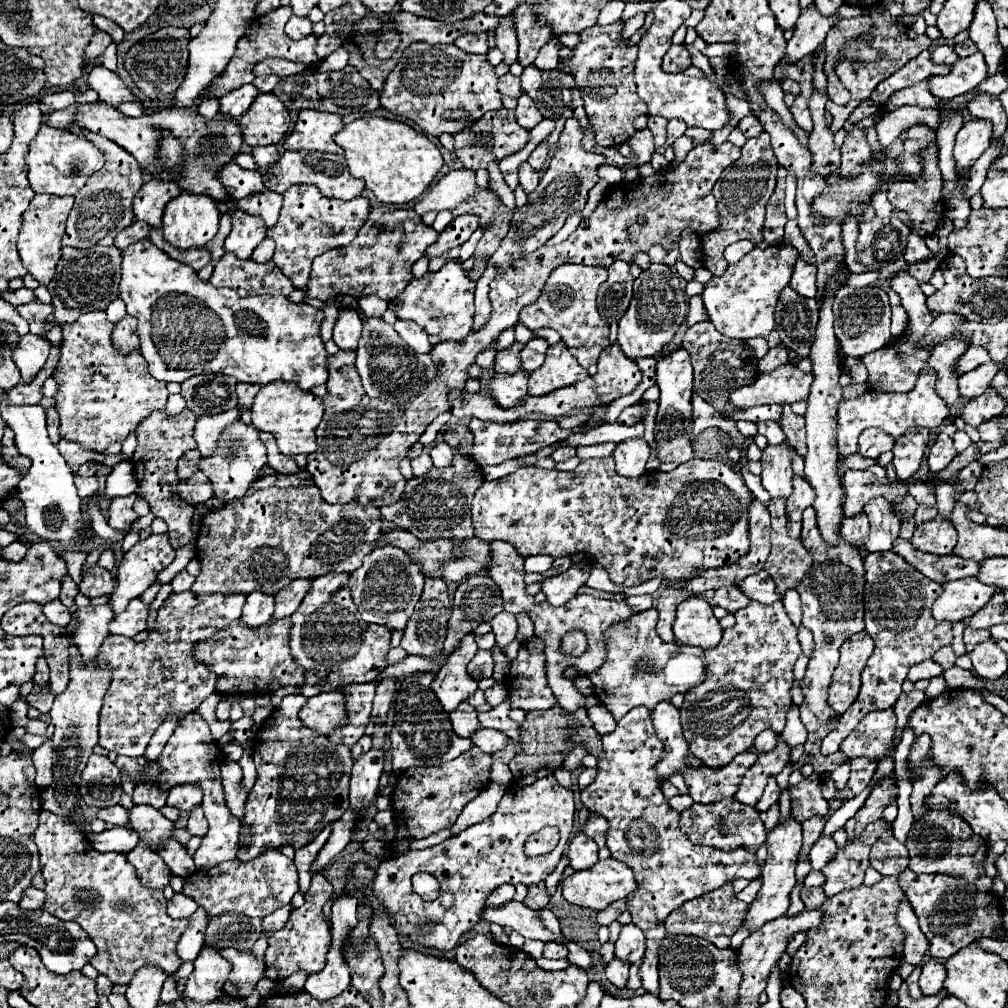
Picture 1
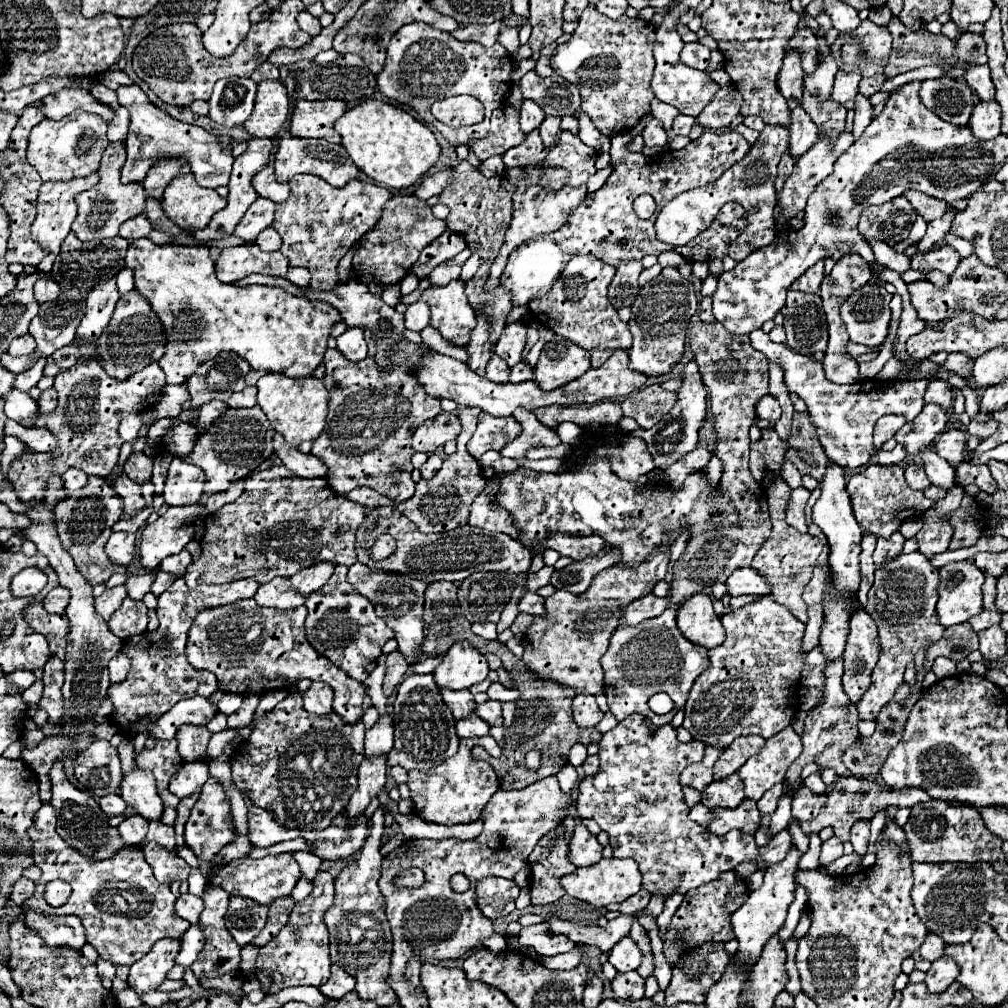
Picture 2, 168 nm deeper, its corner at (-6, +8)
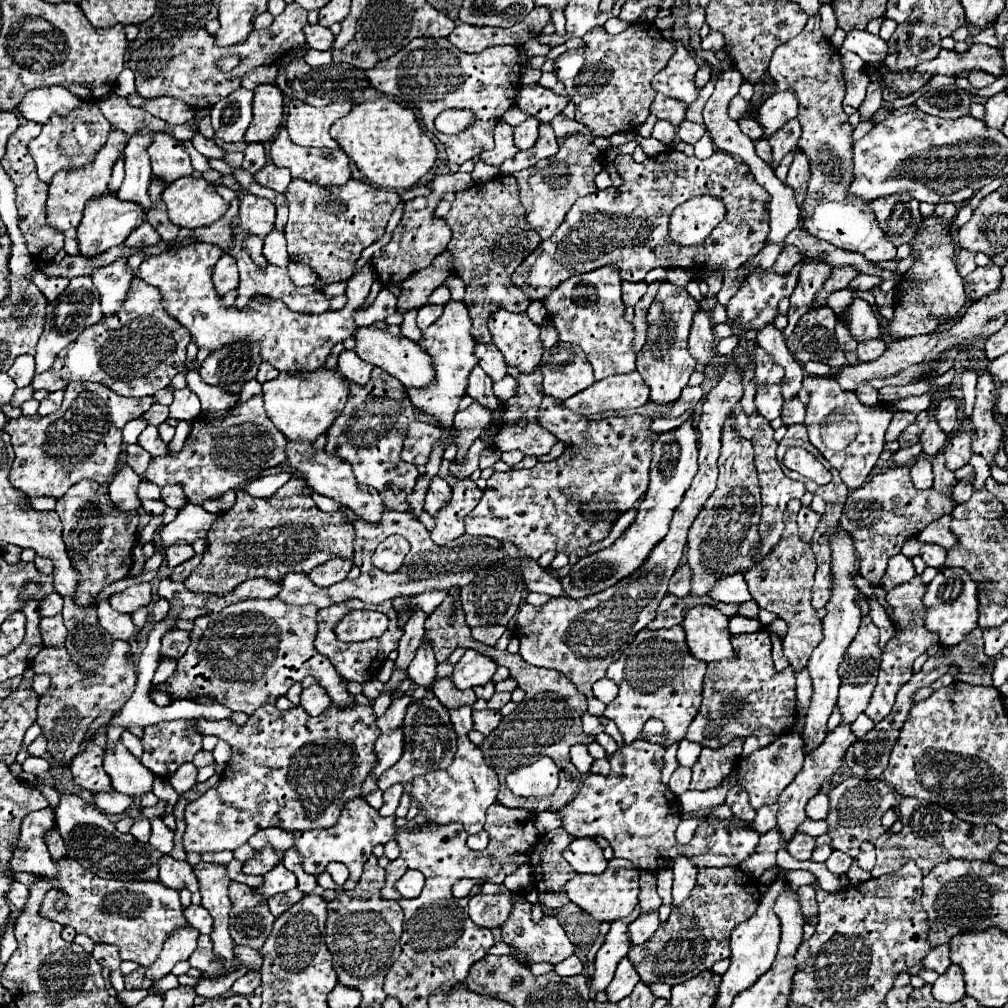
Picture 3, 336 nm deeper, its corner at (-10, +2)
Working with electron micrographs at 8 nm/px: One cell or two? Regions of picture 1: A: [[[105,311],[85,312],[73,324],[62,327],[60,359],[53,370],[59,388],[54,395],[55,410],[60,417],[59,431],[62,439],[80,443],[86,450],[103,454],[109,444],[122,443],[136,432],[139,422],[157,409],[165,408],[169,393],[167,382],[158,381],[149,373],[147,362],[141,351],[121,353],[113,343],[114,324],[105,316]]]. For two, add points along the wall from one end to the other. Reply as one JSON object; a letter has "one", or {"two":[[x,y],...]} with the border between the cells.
{"A":"one"}

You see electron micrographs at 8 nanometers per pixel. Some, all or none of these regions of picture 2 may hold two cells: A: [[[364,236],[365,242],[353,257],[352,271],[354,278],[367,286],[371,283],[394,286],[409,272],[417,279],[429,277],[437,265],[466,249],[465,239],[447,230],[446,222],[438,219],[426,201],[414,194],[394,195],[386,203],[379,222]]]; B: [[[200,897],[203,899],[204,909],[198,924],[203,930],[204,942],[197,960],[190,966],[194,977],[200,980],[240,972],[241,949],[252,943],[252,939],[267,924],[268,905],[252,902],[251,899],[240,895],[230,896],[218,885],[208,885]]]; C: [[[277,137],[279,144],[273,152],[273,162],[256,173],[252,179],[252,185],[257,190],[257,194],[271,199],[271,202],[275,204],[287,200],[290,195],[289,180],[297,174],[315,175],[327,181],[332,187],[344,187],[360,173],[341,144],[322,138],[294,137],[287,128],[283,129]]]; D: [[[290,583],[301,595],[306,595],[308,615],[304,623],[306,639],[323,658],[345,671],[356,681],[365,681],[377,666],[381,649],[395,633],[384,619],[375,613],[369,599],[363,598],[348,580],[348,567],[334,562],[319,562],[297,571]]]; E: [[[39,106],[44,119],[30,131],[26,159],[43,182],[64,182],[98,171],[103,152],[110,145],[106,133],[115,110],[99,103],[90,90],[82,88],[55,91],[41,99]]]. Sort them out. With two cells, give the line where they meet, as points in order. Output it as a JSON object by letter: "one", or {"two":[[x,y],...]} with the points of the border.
{"A":{"two":[[446,230],[419,253],[410,271]]},"B":{"two":[[230,896],[223,915],[223,922],[226,930],[242,947]]},"C":{"two":[[271,163],[275,176],[279,180],[288,182]]},"D":{"two":[[336,564],[330,577],[317,590],[306,596]]},"E":{"two":[[44,118],[59,120],[70,112],[79,109],[99,114],[107,124]]}}

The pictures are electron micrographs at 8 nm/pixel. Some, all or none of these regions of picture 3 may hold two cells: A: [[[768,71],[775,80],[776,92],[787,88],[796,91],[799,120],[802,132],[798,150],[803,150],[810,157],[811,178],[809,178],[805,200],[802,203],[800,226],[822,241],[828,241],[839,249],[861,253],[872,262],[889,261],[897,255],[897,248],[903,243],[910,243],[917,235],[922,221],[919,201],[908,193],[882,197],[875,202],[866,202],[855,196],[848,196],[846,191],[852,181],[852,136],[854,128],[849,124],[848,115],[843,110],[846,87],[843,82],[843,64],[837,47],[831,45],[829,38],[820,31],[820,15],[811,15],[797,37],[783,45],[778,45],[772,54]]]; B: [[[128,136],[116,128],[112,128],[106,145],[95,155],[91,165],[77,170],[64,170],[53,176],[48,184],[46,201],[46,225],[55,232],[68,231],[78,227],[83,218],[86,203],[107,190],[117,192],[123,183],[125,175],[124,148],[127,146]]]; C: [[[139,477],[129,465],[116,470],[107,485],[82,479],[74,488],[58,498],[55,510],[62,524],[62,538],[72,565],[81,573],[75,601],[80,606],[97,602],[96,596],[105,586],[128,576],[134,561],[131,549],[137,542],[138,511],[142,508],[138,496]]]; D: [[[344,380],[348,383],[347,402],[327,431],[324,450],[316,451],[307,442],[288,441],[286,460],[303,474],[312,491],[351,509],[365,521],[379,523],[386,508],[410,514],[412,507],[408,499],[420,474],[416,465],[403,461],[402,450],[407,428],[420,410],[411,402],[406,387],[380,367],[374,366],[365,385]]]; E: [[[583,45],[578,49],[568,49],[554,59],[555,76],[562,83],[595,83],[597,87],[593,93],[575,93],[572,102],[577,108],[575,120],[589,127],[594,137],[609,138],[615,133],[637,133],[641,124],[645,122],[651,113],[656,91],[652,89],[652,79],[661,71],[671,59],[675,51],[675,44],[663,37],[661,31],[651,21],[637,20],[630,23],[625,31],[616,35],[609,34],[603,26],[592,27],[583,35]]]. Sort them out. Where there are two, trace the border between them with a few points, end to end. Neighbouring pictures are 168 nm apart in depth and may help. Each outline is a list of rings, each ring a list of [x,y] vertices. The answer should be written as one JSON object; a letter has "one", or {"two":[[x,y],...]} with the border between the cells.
{"A":{"two":[[869,203],[871,212],[882,234],[897,247]]},"B":{"two":[[123,152],[117,157],[112,166],[107,184],[108,189]]},"C":{"two":[[107,485],[109,498],[117,508],[123,511],[136,512]]},"D":{"two":[[323,450],[344,460],[350,466],[353,476],[361,484],[371,486],[386,507]]},"E":"one"}

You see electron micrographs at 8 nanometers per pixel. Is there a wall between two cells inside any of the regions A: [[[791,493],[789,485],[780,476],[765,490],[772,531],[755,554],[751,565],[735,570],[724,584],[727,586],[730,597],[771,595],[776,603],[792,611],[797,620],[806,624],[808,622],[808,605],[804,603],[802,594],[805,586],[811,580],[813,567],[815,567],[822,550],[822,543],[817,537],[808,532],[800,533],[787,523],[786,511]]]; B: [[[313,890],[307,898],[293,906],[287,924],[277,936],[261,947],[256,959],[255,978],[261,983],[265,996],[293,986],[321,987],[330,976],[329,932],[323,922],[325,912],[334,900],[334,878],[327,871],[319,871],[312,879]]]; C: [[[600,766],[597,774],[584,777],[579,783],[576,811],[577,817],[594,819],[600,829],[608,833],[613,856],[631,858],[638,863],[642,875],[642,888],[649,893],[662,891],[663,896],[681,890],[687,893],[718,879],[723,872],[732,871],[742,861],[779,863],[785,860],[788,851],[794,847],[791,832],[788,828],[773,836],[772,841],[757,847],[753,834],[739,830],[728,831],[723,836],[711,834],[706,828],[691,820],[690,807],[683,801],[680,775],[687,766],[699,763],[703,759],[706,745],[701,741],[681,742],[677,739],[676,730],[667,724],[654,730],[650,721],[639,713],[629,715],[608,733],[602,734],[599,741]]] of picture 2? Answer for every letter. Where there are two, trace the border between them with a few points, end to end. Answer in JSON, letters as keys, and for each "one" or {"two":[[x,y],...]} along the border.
{"A":{"two":[[750,566],[770,586],[768,593]]},"B":"one","C":"one"}

